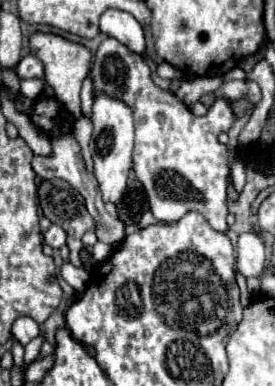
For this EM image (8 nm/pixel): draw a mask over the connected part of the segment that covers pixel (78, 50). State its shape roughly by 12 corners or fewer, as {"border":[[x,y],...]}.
{"border":[[35,33],[29,47],[45,81],[73,119],[91,51],[59,35]]}

